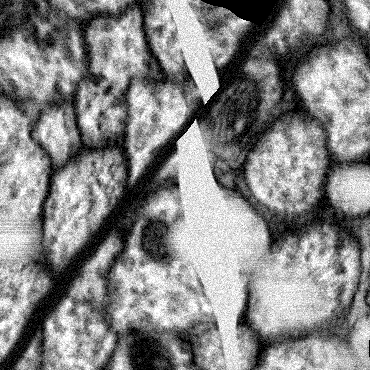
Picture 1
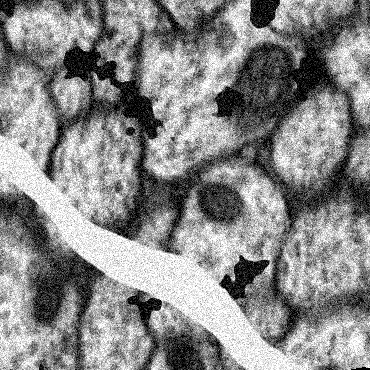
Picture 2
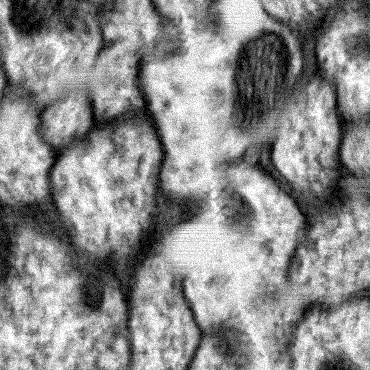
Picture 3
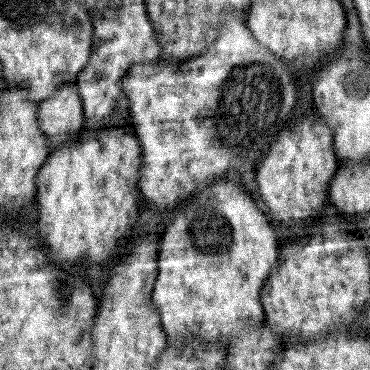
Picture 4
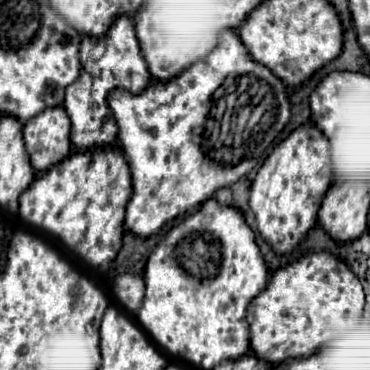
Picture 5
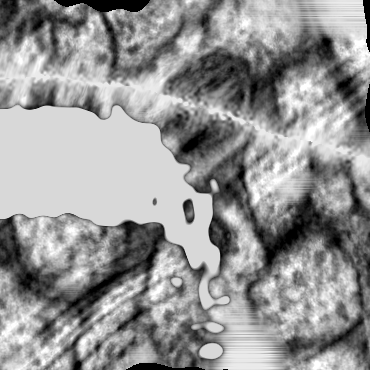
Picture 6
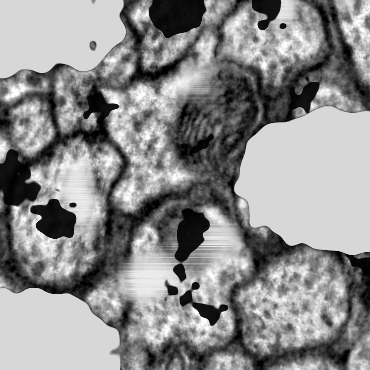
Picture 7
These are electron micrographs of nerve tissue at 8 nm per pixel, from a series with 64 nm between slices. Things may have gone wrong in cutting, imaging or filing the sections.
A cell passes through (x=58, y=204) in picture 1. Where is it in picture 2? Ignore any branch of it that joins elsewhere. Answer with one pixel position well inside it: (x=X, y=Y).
(x=94, y=175)

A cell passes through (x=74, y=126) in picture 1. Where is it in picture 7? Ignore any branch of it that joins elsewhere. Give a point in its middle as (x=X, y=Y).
(x=31, y=127)

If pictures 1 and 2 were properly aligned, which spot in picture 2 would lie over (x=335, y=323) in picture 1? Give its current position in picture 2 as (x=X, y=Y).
(x=362, y=289)

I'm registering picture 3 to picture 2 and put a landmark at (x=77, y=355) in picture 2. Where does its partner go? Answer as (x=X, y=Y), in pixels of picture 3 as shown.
(x=127, y=340)

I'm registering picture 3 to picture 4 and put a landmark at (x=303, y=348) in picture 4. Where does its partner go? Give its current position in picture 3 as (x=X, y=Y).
(x=324, y=320)

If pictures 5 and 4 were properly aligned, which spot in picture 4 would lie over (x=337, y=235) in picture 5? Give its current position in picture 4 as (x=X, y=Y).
(x=350, y=218)

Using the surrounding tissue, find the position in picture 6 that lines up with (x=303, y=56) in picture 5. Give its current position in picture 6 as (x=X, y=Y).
(x=268, y=34)

